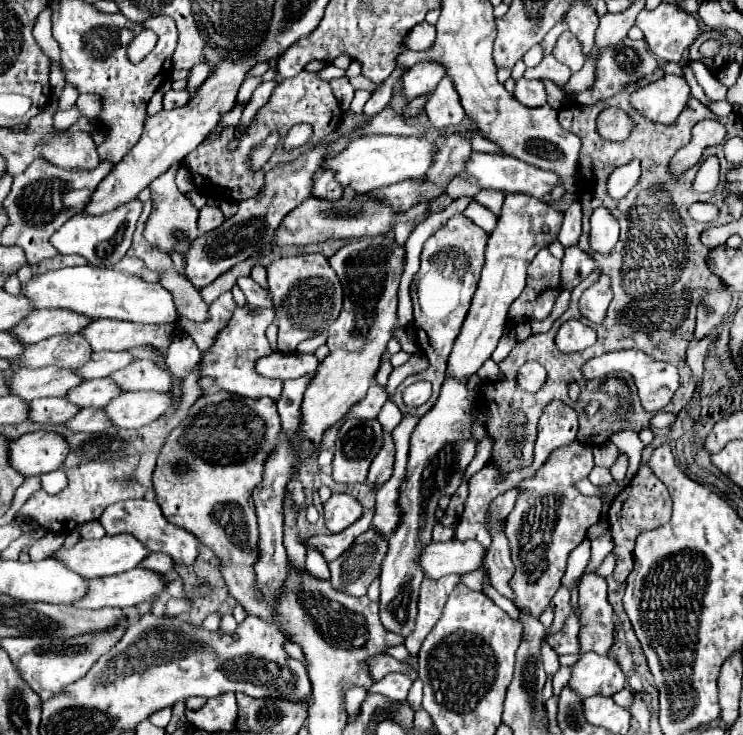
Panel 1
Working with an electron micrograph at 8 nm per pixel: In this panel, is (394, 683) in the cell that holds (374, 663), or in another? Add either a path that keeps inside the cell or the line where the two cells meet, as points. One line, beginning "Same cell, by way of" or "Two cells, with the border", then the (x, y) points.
Two cells, with the border (376, 681), (382, 680), (386, 675), (389, 675), (390, 673), (400, 673), (404, 674), (405, 676), (408, 676), (408, 678), (410, 678), (412, 682)

